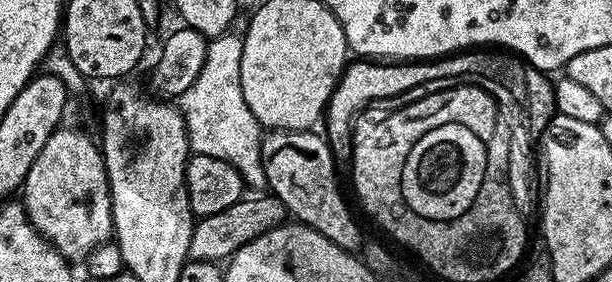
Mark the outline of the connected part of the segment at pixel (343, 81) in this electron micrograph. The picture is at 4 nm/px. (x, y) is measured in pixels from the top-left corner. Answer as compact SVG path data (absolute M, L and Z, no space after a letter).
M472 50L465 51L463 54L449 54L443 58L432 58L429 59L427 62L373 62L371 59L368 58L360 58L355 61L357 64L349 63L347 67L345 67L344 71L341 72L339 80L336 81L336 87L332 90L332 96L328 99L328 107L326 109L326 121L328 120L328 132L326 131L326 139L328 145L330 146L330 150L332 151L332 161L336 163L336 171L337 173L344 174L351 169L352 166L352 140L350 139L350 129L353 127L354 121L361 115L360 112L363 110L367 104L372 104L375 100L388 100L391 96L400 96L403 92L412 92L415 93L417 90L423 89L425 86L423 84L428 84L431 80L440 80L436 82L448 82L451 76L458 76L456 78L468 78L468 68L472 68Z

